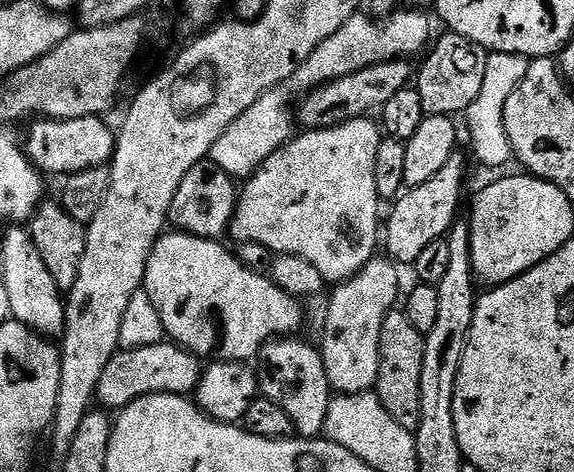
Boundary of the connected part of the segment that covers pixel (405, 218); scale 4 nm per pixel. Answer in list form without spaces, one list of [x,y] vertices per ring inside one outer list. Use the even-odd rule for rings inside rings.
[[[455,153],[451,157],[451,161],[447,161],[447,165],[443,165],[443,169],[439,169],[439,173],[435,173],[435,177],[431,177],[431,181],[427,181],[427,185],[408,188],[392,204],[393,212],[390,213],[389,220],[386,223],[384,220],[383,223],[383,247],[389,250],[386,251],[388,258],[398,265],[416,264],[419,253],[423,253],[423,249],[427,249],[427,245],[431,245],[431,241],[446,238],[454,223],[458,222],[457,210],[461,207],[461,190],[464,187],[465,159],[461,153]]]

